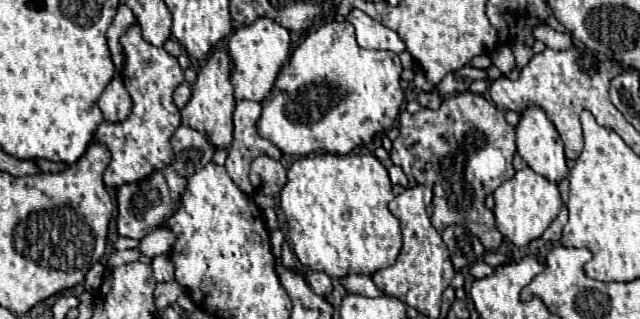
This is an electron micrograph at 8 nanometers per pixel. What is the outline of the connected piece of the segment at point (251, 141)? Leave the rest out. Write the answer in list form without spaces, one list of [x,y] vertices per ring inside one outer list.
[[[239,100],[237,108],[233,112],[235,122],[235,140],[231,144],[225,168],[233,182],[251,196],[251,182],[249,182],[249,164],[261,156],[267,154],[271,158],[281,158],[281,150],[271,144],[269,140],[263,140],[257,132],[257,122],[261,116],[261,104],[253,100]]]

